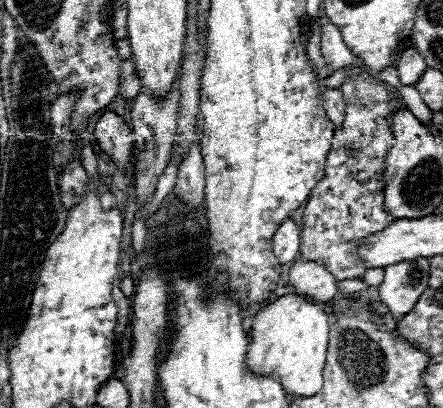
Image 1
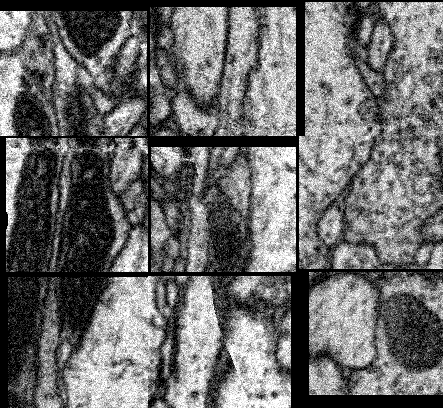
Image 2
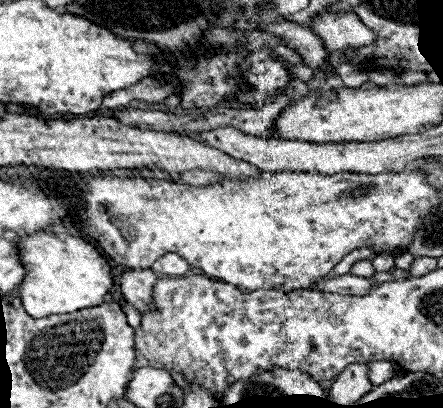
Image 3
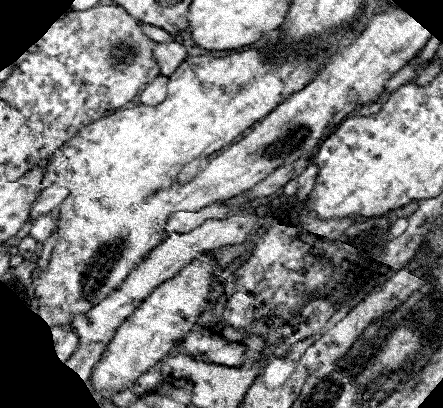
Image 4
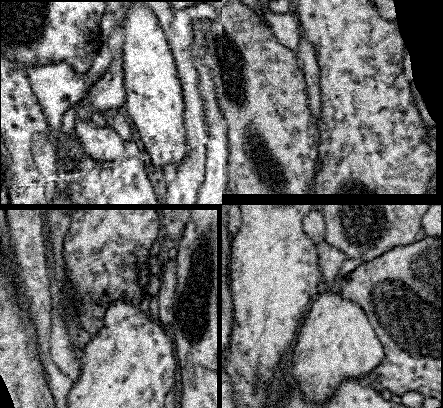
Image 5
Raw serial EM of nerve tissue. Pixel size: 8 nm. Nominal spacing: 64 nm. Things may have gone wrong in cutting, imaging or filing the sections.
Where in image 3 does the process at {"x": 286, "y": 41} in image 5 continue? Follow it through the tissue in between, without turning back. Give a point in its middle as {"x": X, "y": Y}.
{"x": 363, "y": 268}

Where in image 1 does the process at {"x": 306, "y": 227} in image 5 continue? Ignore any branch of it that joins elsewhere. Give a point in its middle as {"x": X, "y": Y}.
{"x": 287, "y": 241}

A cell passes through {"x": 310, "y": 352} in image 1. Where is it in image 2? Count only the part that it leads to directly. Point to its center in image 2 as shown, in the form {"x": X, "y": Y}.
{"x": 339, "y": 317}

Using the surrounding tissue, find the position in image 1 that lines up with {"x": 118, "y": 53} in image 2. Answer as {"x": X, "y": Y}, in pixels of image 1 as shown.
{"x": 66, "y": 30}

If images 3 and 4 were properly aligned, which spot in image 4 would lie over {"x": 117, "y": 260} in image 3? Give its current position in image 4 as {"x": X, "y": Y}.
{"x": 195, "y": 59}

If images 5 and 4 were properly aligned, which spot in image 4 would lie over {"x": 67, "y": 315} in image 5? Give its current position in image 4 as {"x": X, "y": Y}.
{"x": 365, "y": 241}

